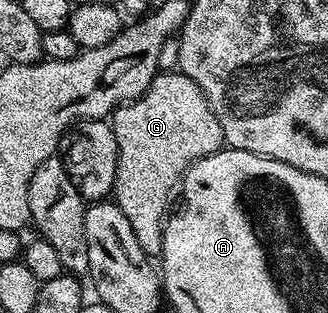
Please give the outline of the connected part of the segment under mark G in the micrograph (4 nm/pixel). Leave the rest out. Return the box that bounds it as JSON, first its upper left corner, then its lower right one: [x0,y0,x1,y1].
[110,70,225,258]

